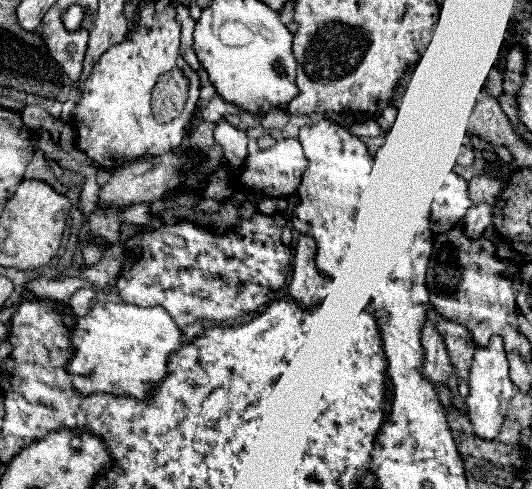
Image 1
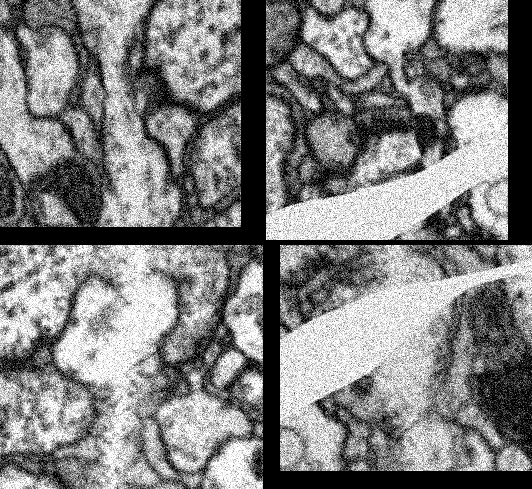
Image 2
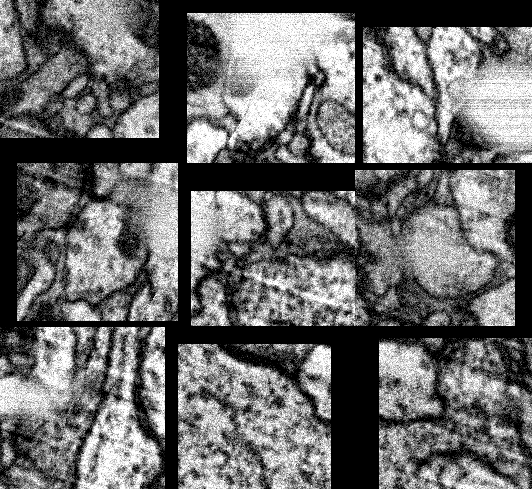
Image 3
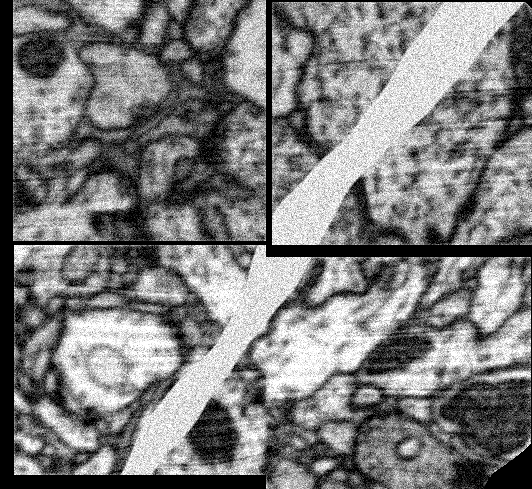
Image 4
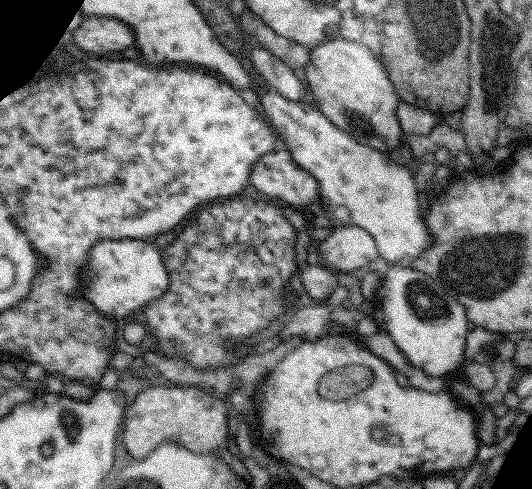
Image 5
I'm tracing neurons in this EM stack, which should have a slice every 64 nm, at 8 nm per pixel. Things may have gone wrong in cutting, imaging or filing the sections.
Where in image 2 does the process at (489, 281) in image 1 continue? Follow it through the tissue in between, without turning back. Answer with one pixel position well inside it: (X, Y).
(65, 195)

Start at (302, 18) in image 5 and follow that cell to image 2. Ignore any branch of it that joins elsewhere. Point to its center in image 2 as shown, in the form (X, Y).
(51, 67)

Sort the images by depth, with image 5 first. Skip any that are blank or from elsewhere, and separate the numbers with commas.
5, 3, 1, 4, 2

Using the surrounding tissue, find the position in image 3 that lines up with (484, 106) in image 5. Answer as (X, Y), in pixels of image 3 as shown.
(17, 97)

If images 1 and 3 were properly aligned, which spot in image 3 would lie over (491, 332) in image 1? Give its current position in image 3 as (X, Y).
(85, 304)

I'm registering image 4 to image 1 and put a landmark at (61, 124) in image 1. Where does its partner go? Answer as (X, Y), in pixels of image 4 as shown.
(63, 187)

